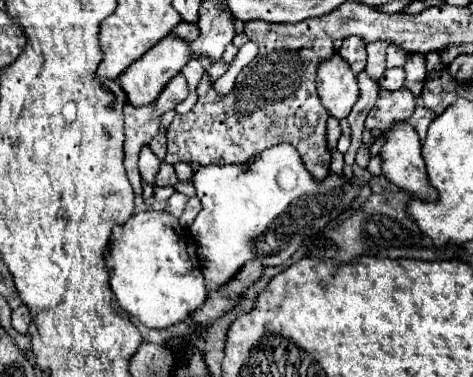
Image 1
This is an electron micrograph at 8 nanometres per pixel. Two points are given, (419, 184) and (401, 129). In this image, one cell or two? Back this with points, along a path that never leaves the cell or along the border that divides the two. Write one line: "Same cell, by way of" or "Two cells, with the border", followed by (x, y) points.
Same cell, by way of (408, 184), (399, 164)

